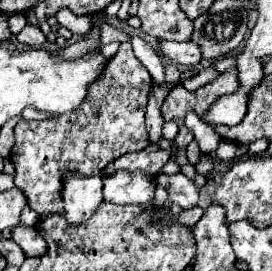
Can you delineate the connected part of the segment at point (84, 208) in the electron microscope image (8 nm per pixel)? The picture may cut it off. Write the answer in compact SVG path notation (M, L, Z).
M67 175L67 181L63 183L63 201L67 213L65 219L69 225L81 225L95 215L103 201L101 189L103 181L99 175Z

